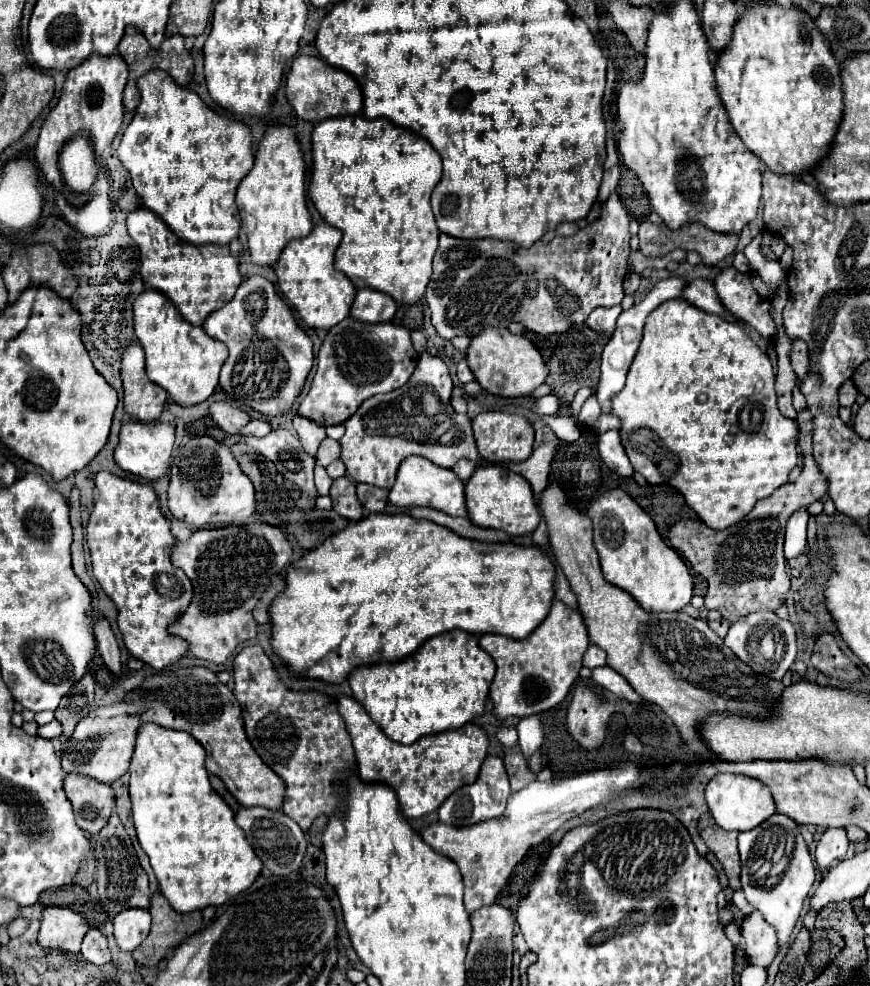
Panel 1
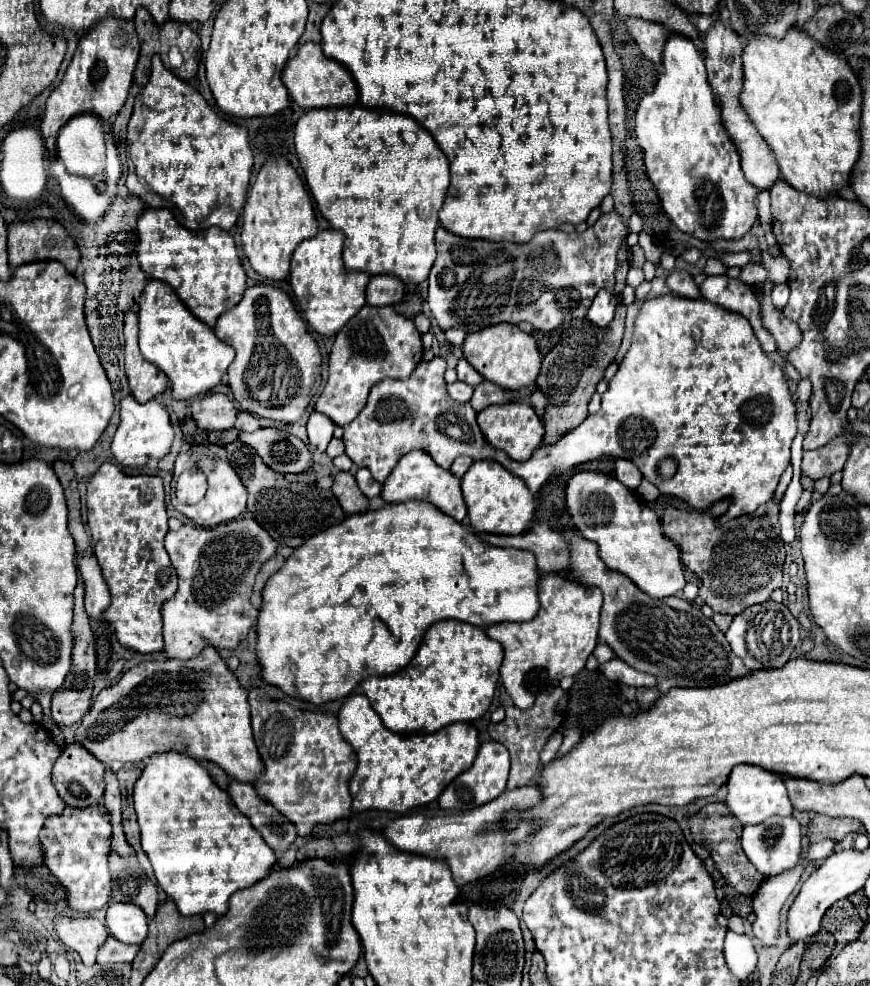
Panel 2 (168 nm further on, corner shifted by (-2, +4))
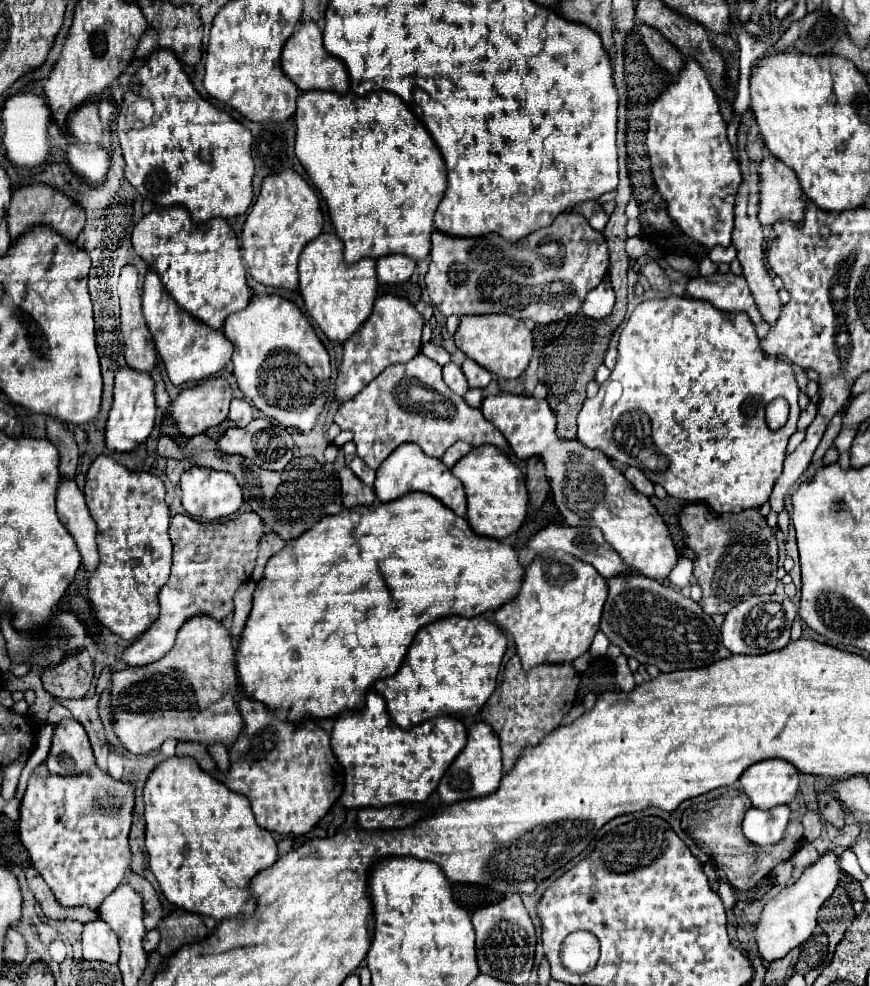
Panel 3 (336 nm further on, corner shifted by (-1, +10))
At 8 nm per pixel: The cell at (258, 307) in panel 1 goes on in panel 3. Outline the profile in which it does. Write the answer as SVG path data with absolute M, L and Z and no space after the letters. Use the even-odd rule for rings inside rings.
M260 295L252 297L248 309L232 313L222 331L234 345L234 375L244 397L266 417L308 433L328 401L332 369L326 347L302 311L284 297Z

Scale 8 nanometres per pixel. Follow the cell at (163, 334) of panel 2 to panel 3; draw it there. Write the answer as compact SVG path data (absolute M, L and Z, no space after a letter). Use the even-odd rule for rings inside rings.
M148 271L144 279L142 305L144 305L144 317L148 323L148 329L156 343L156 351L166 367L166 373L172 385L180 387L184 383L202 381L210 375L216 375L232 359L234 347L224 337L224 333L204 325L202 321L194 319L190 313L180 309L176 301L170 297L170 293L166 291L166 287L162 285L160 275L156 271Z

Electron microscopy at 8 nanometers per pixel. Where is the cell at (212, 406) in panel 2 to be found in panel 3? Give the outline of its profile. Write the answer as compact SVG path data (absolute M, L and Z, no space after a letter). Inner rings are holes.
M212 377L200 385L184 387L180 395L170 401L170 417L180 435L194 437L202 431L220 425L228 417L232 389L226 379Z

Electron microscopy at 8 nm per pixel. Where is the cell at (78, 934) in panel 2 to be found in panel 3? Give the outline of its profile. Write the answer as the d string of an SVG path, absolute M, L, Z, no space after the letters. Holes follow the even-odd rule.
M102 919L84 925L82 949L84 949L84 957L90 961L98 959L104 963L118 963L120 959L120 945L116 933Z

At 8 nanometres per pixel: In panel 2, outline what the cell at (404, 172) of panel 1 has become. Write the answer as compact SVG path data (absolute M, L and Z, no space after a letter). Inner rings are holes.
M359 105L329 107L307 111L297 121L295 151L321 215L345 233L345 267L369 275L395 275L405 285L423 283L435 261L433 235L439 227L437 213L449 187L449 161L429 131L415 123L415 119L399 113Z

